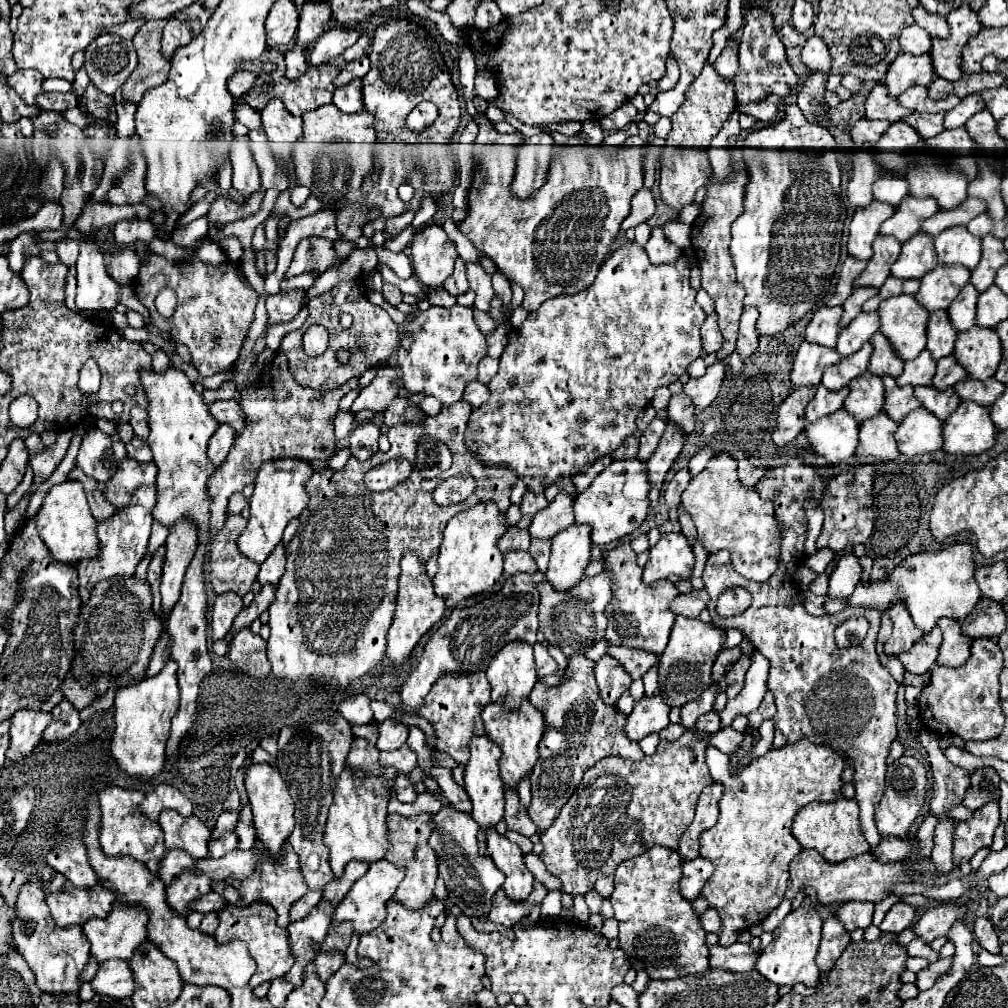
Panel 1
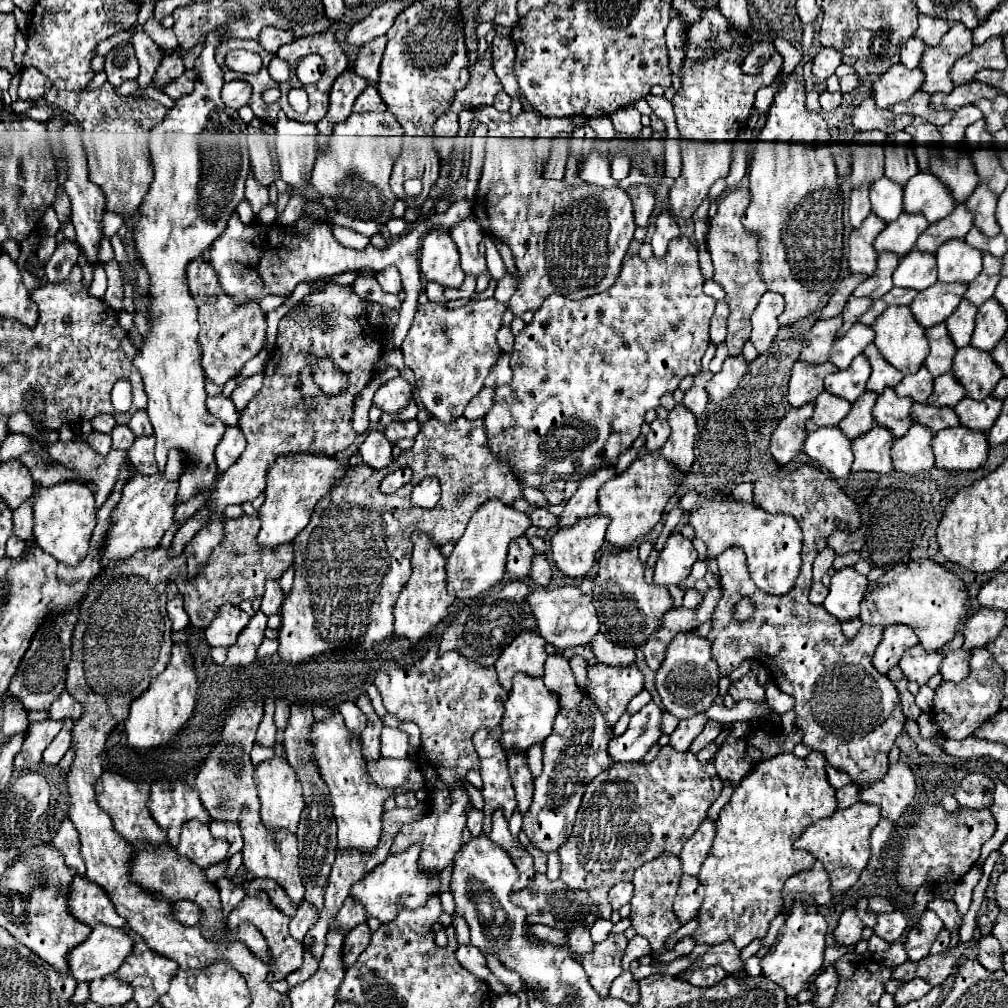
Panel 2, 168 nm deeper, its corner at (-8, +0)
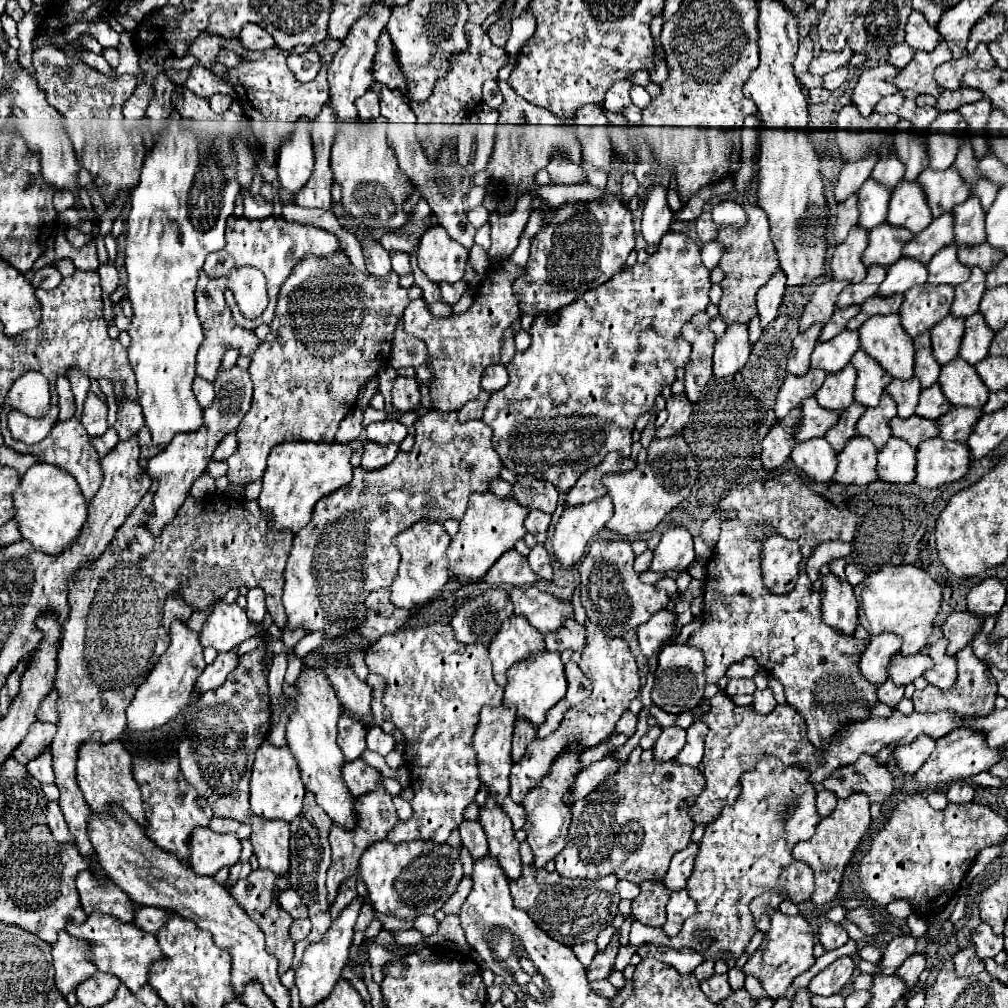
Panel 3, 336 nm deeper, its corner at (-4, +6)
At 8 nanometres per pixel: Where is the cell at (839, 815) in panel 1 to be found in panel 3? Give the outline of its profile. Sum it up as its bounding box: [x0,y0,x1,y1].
[792,794,870,904]

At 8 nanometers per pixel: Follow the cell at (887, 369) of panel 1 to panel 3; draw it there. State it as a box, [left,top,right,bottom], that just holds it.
[852,348,892,406]

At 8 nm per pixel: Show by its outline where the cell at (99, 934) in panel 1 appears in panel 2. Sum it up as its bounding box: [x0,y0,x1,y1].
[68,924,132,982]

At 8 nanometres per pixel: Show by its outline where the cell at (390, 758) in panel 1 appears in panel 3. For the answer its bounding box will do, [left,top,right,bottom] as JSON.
[342,758,382,796]

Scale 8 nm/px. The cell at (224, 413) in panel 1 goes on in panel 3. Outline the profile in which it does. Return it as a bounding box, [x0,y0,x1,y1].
[194,376,214,408]

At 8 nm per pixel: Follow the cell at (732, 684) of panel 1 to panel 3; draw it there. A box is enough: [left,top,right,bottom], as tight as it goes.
[726,678,756,696]

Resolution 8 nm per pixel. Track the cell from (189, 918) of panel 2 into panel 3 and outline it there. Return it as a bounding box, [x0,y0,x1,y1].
[136,906,170,934]

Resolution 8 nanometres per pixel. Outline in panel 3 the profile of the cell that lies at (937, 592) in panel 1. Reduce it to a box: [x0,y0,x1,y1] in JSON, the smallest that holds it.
[860,564,942,654]

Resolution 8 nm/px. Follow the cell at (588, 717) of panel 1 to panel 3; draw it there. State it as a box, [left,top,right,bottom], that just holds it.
[522,748,582,868]

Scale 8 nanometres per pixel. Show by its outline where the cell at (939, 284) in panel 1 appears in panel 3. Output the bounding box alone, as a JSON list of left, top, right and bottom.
[900,284,954,338]

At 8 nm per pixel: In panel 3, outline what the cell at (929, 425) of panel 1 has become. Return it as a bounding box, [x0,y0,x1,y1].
[878,438,916,484]

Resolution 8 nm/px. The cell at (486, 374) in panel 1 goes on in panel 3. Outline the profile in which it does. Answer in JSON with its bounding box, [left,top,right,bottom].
[482,364,508,392]

